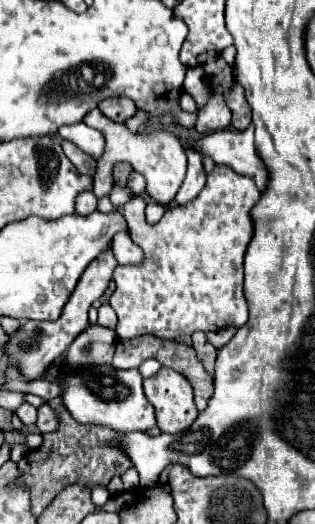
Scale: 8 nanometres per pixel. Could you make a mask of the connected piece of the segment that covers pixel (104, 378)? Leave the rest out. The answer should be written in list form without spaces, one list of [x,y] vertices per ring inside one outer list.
[[[60,356],[60,358],[56,358],[48,366],[48,370],[44,372],[42,380],[48,380],[48,382],[58,380],[62,384],[62,388],[64,388],[62,394],[60,394],[62,402],[64,402],[66,410],[70,412],[70,416],[74,416],[74,420],[80,422],[80,424],[104,424],[104,426],[108,426],[108,428],[112,428],[116,432],[130,432],[130,430],[142,430],[142,432],[146,432],[146,430],[150,430],[150,428],[156,426],[154,408],[152,408],[152,404],[148,404],[148,400],[144,396],[142,376],[140,376],[138,370],[118,370],[112,364],[92,364],[88,368],[80,368],[74,374],[66,374],[64,372],[64,356]]]

